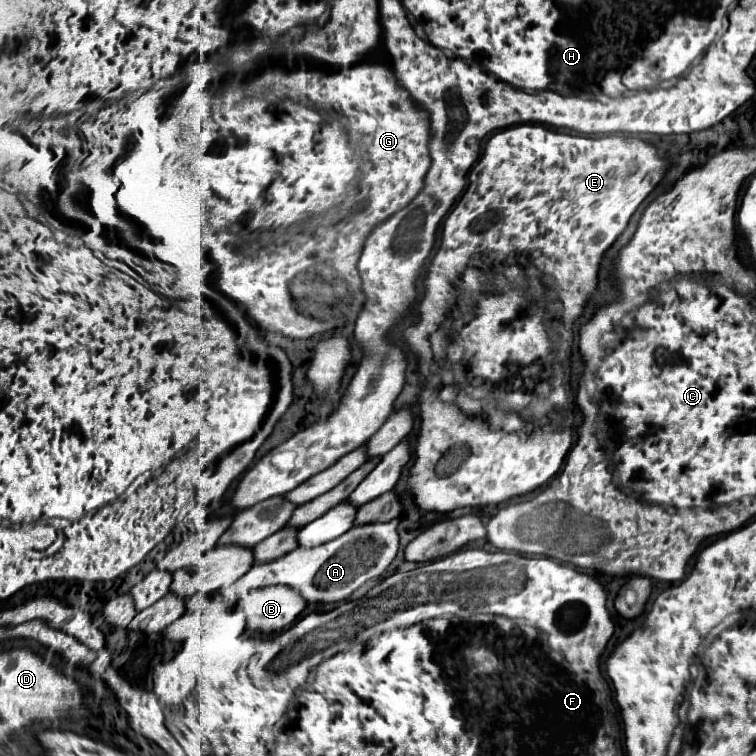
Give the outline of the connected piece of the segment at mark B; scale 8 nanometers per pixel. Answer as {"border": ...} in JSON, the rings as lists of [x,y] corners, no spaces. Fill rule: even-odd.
{"border":[[[283,585],[271,589],[253,589],[245,601],[245,629],[277,635],[293,625],[305,605],[307,603],[297,593],[283,589]]]}

